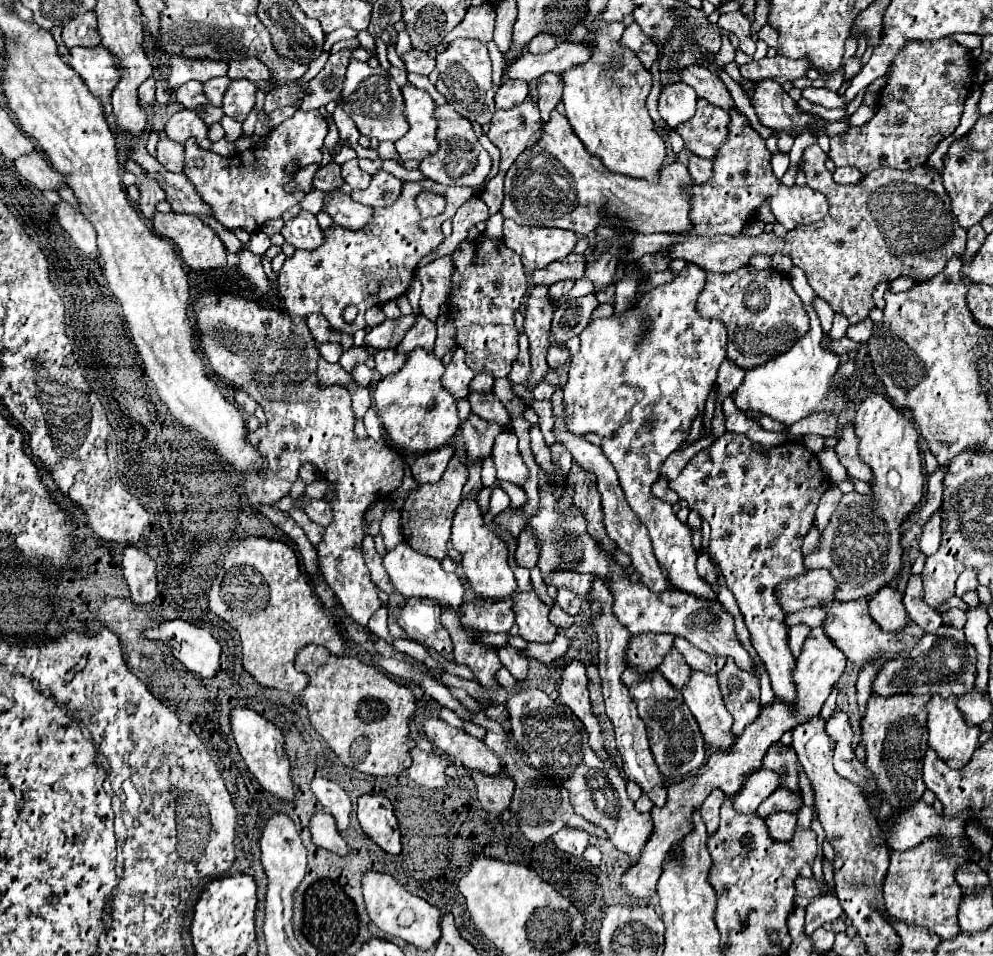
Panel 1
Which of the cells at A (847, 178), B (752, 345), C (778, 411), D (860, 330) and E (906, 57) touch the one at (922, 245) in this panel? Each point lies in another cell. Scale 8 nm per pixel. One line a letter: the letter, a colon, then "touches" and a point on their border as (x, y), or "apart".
A: touches (845, 184)
B: touches (728, 272)
C: touches (807, 278)
D: touches (860, 320)
E: touches (894, 168)

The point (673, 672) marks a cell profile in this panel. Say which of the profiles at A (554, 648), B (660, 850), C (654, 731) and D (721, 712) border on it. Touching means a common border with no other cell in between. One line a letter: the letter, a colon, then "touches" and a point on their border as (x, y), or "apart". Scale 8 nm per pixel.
A: apart
B: apart
C: touches (668, 680)
D: touches (687, 681)

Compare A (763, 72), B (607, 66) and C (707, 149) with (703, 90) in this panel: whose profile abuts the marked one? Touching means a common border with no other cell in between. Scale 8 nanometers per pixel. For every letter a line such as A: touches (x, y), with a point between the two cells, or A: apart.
A: apart
B: apart
C: touches (713, 105)

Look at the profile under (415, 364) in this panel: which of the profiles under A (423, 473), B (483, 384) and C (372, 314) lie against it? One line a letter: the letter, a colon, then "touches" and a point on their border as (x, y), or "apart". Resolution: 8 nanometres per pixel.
A: touches (432, 450)
B: apart
C: apart

